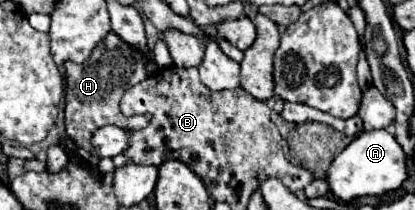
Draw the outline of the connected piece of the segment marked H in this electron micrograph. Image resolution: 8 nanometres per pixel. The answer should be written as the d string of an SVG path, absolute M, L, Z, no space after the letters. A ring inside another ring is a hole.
M110 33L100 47L92 51L88 63L74 65L66 63L66 109L64 109L64 125L68 137L76 143L80 157L90 161L92 165L98 163L98 157L92 155L90 135L104 127L116 125L120 129L142 129L148 125L148 115L132 115L126 117L120 113L120 99L126 89L146 79L146 59L130 45L126 45L116 33Z

